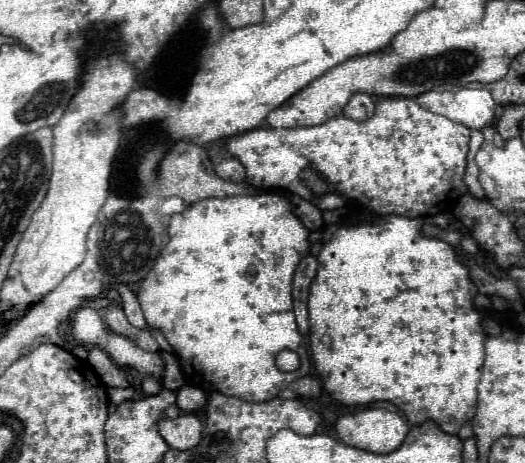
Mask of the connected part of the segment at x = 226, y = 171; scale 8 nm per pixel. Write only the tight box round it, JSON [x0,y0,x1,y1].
[214,157,246,183]

